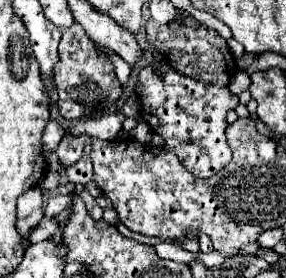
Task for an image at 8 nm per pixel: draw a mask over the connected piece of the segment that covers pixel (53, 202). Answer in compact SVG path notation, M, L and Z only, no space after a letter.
M56 195L56 197L50 197L48 203L46 203L46 217L56 217L60 211L64 211L66 207L70 205L70 197L68 195Z

